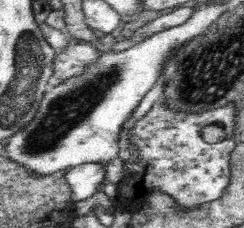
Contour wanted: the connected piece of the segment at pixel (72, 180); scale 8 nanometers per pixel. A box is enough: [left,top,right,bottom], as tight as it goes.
[64,164,106,202]

